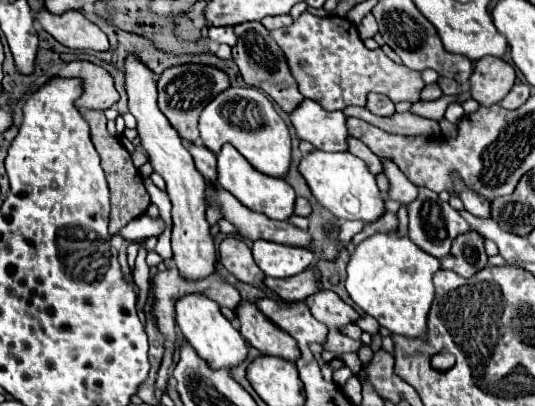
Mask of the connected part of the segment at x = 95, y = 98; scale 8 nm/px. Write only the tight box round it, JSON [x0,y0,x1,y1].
[57,61,119,109]

